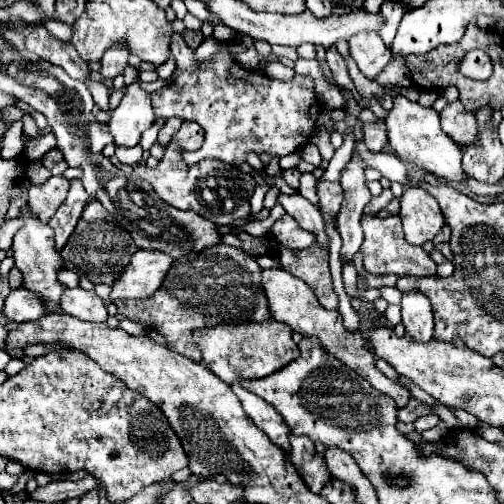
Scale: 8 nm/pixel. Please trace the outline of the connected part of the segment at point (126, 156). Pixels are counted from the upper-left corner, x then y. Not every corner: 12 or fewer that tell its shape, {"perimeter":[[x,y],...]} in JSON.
{"perimeter":[[141,146],[117,148],[123,164],[137,164],[141,160]]}

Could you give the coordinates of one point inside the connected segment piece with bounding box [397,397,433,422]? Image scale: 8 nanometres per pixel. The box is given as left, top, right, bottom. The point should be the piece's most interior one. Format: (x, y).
(415, 409)

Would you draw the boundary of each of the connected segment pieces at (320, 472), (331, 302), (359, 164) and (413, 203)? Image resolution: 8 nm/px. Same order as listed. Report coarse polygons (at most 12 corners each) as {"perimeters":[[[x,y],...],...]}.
{"perimeters":[[[289,435],[291,460],[311,492],[331,482],[307,436]],[[277,244],[281,266],[311,286],[323,308],[339,310],[329,252]],[[353,152],[339,180],[345,192],[337,230],[343,260],[363,242],[359,220],[371,200],[365,162]],[[425,188],[401,196],[405,240],[423,244],[445,218]]]}

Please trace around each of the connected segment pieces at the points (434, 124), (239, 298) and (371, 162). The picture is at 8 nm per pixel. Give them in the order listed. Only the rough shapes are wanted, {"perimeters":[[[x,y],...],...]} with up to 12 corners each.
{"perimeters":[[[403,96],[385,116],[395,154],[459,186],[461,146]],[[225,244],[175,260],[123,318],[201,362],[195,330],[273,320],[261,268]],[[355,144],[367,166],[391,182],[405,184],[405,164],[395,154],[371,152]]]}

